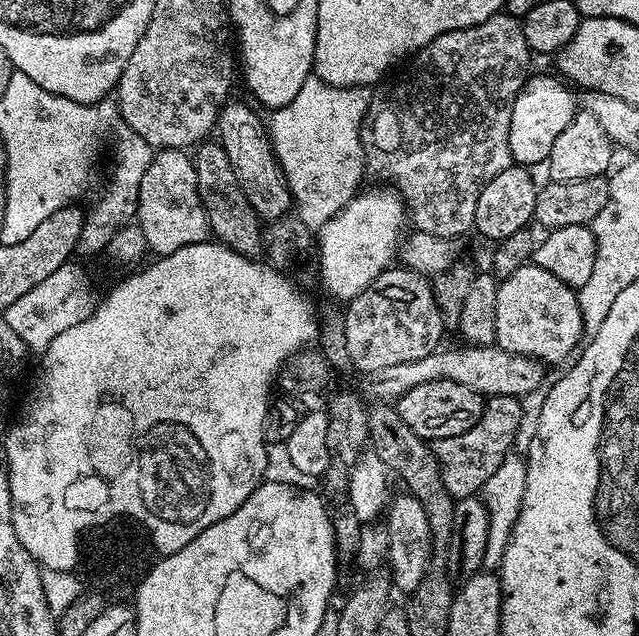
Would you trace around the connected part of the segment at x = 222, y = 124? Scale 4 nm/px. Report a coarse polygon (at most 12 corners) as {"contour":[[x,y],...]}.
{"contour":[[241,103],[215,131],[247,201],[282,218],[291,192],[266,120]]}

